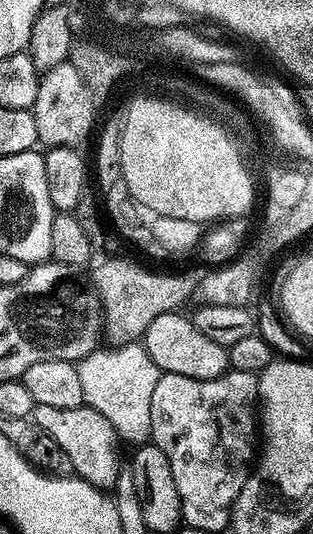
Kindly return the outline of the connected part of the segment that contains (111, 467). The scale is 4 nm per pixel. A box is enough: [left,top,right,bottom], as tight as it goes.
[30,404,122,488]

